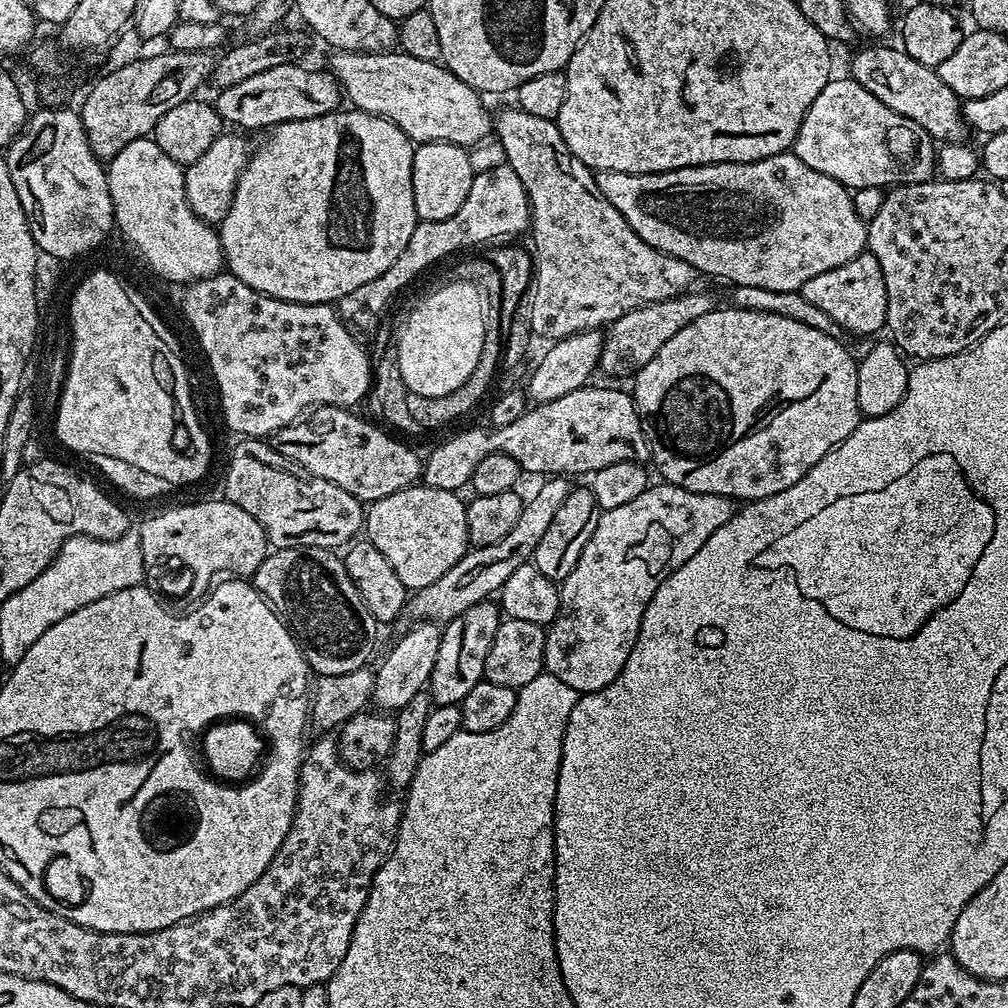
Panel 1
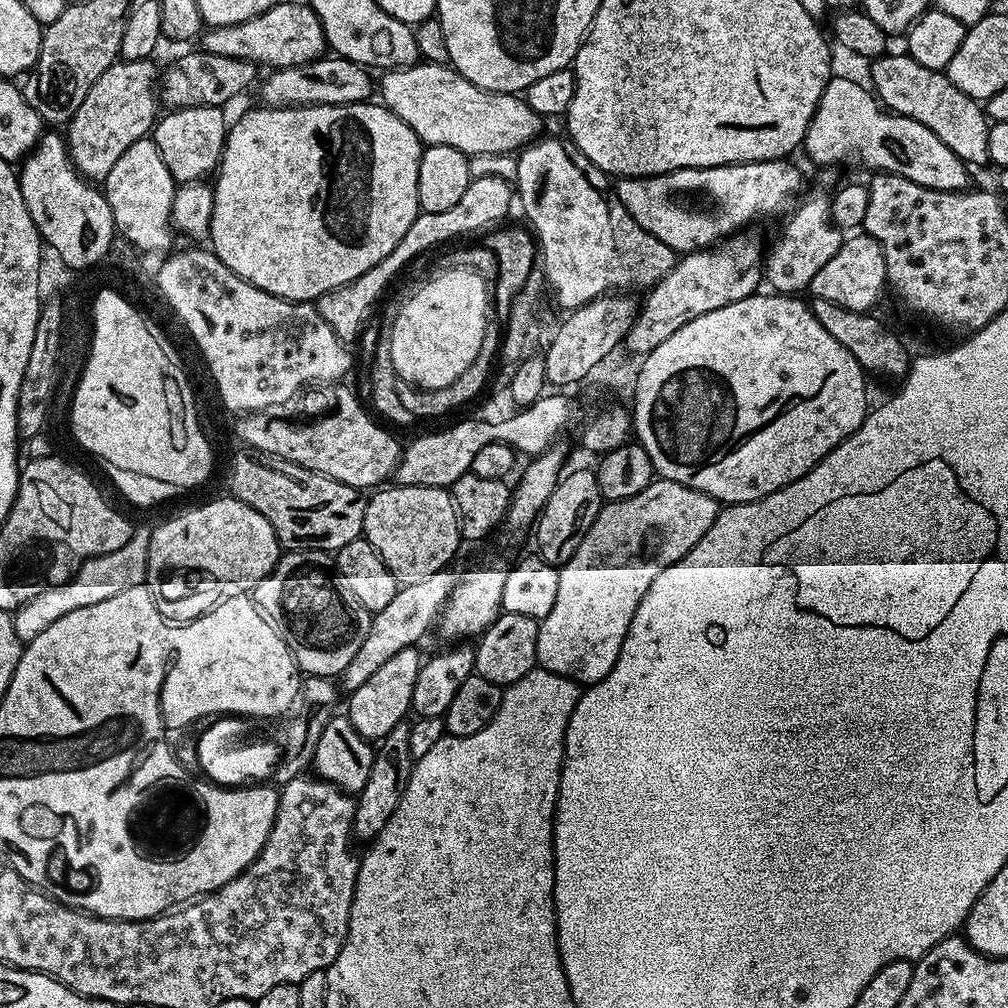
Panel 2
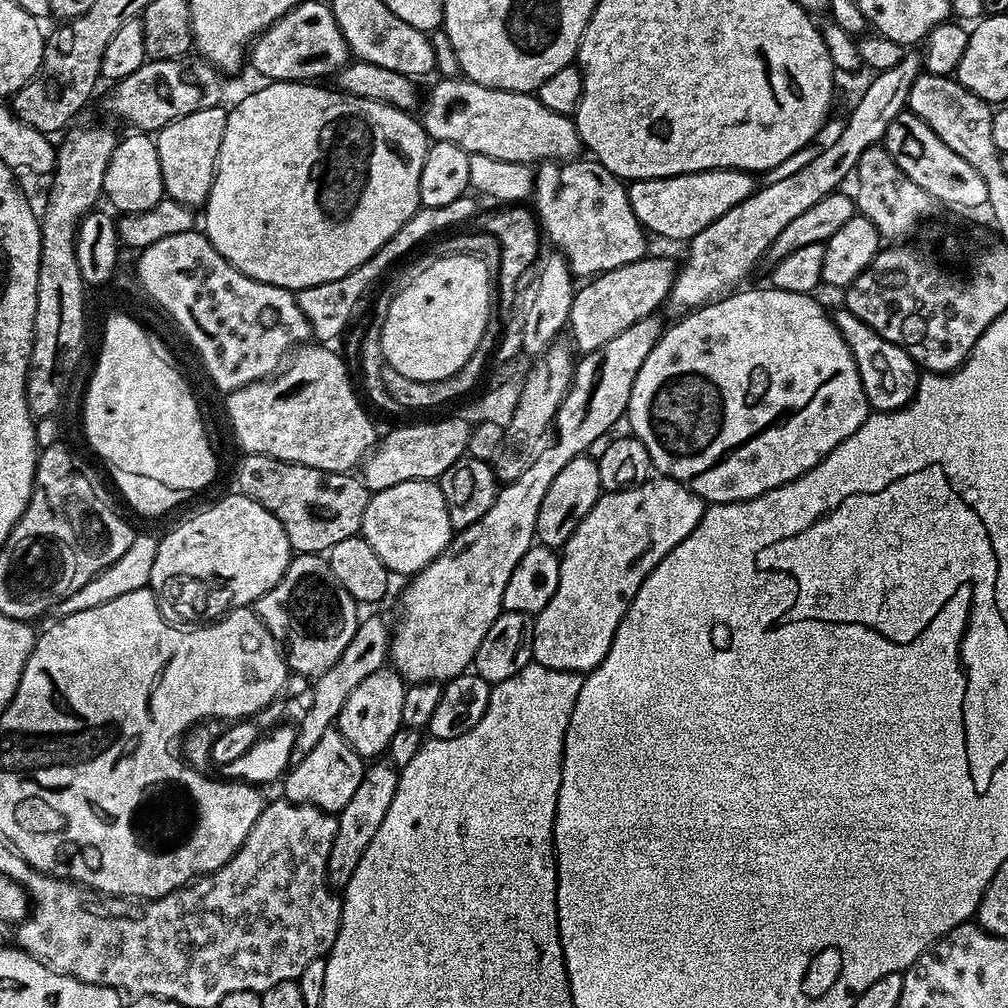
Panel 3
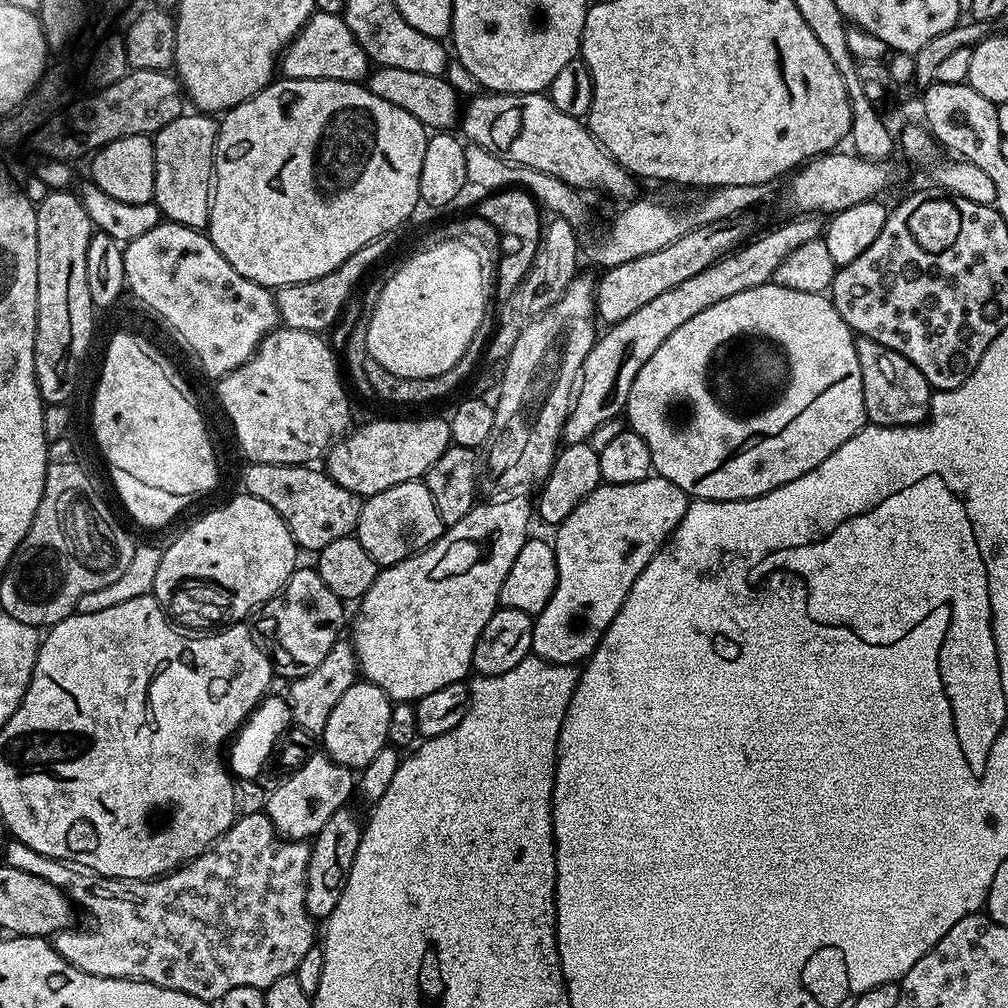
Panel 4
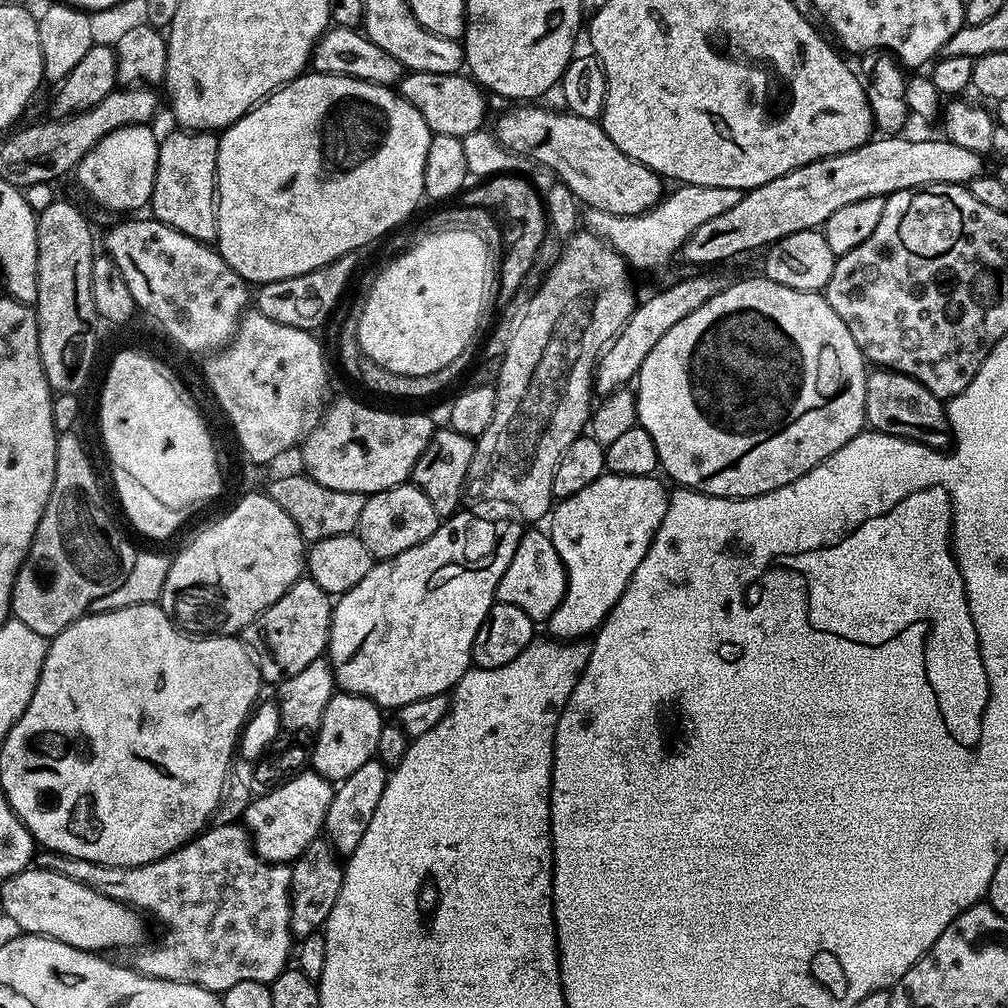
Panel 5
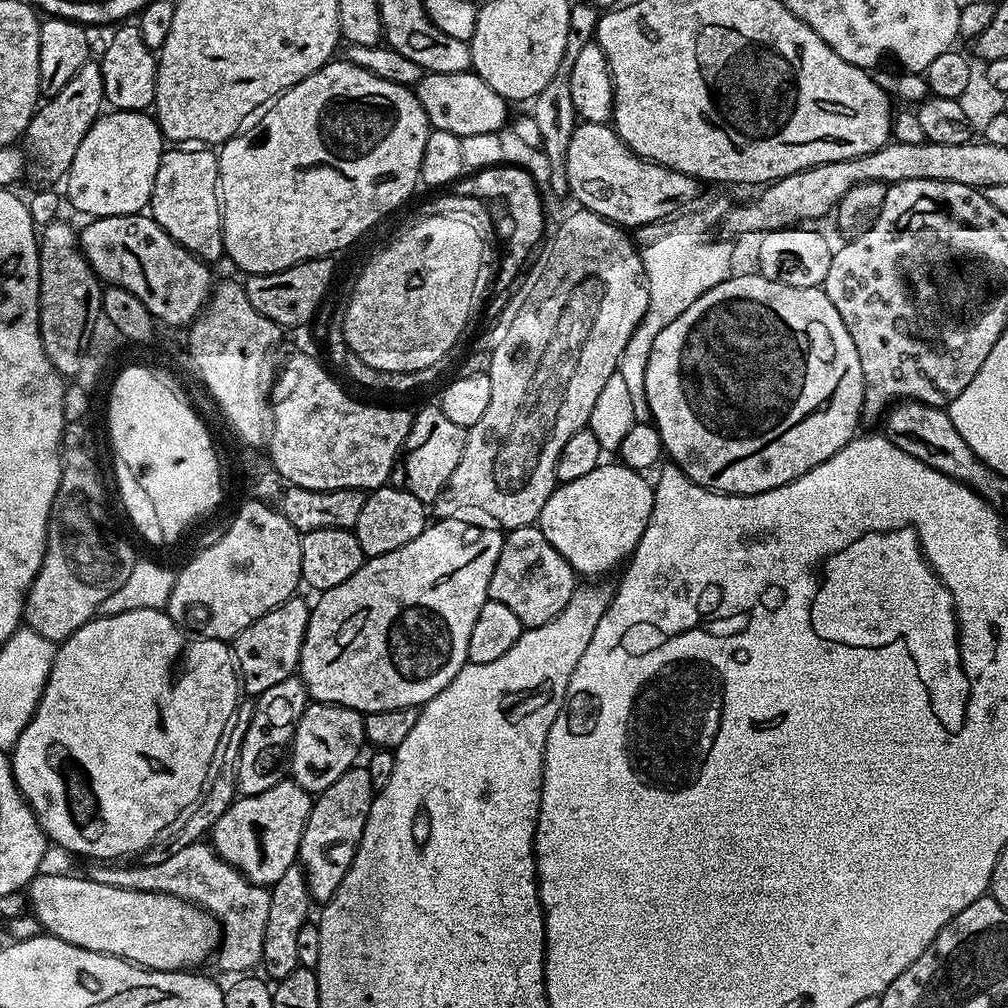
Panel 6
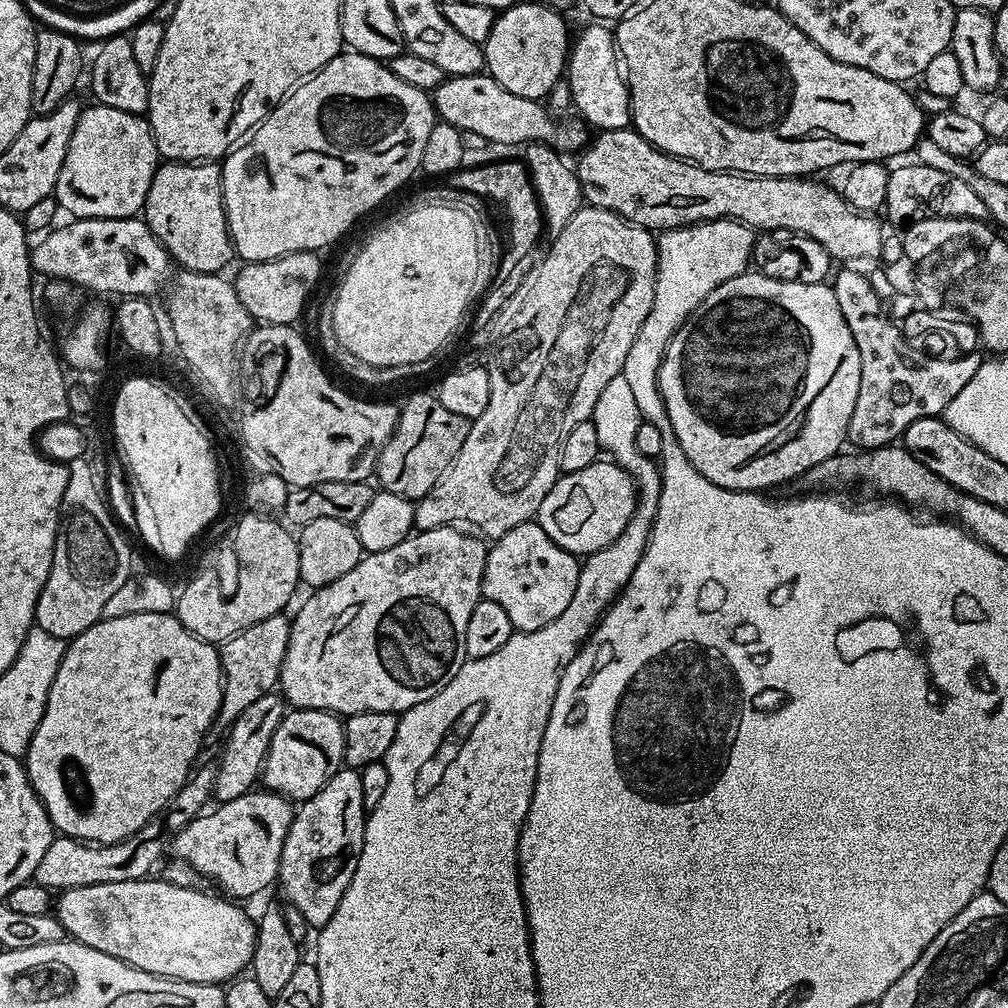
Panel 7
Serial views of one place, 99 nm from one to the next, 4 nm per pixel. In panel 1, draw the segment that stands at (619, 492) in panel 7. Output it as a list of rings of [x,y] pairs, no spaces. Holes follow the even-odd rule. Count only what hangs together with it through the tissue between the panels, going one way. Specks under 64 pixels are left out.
[[[667,482],[659,483],[653,483],[642,494],[638,494],[638,498],[625,502],[623,506],[614,506],[614,510],[601,511],[598,526],[594,526],[594,534],[590,534],[590,542],[586,542],[586,550],[582,550],[582,558],[578,558],[578,566],[574,566],[574,570],[570,570],[568,577],[559,585],[560,612],[554,623],[547,625],[546,628],[544,667],[554,678],[562,678],[562,682],[566,682],[566,686],[573,688],[577,694],[597,692],[608,688],[610,682],[614,682],[614,678],[618,678],[618,674],[622,670],[622,666],[626,666],[626,658],[630,658],[630,650],[638,638],[638,630],[644,621],[646,606],[650,602],[650,598],[654,598],[654,594],[660,589],[660,583],[670,574],[674,574],[674,570],[678,570],[678,566],[682,566],[690,558],[694,558],[694,554],[698,554],[698,550],[702,550],[702,542],[706,542],[706,538],[710,538],[710,534],[714,534],[714,530],[718,530],[718,526],[726,526],[726,522],[730,522],[732,517],[734,504],[726,496],[698,494]]]

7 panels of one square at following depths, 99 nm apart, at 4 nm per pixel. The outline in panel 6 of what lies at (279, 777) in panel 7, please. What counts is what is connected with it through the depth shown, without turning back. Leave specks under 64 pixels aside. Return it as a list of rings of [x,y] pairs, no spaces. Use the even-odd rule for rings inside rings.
[[[309,703],[294,730],[290,760],[292,756],[291,779],[298,786],[302,786],[310,794],[324,792],[346,770],[350,770],[357,763],[360,756],[360,747],[365,747],[364,716],[352,708],[341,704]]]

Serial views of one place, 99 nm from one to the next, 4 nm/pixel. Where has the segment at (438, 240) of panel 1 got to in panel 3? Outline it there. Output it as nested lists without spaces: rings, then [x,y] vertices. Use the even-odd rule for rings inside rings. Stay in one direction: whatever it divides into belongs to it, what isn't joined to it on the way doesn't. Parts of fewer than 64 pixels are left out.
[[[465,194],[454,202],[450,202],[450,206],[421,207],[402,226],[402,230],[398,230],[398,234],[394,234],[394,238],[390,238],[390,242],[386,242],[386,246],[382,246],[369,260],[362,262],[362,266],[358,266],[358,270],[350,270],[350,274],[346,274],[346,278],[341,280],[322,282],[322,286],[306,286],[299,289],[295,293],[298,310],[302,310],[306,322],[312,328],[312,336],[320,342],[332,342],[328,340],[338,339],[343,334],[344,327],[351,322],[352,311],[359,306],[360,299],[368,292],[368,287],[395,260],[402,259],[411,248],[418,247],[427,236],[432,236],[435,232],[442,231],[443,228],[452,228],[455,224],[470,219],[472,215],[472,219],[477,215],[478,207],[476,208],[476,204],[471,198],[473,199],[471,195]]]

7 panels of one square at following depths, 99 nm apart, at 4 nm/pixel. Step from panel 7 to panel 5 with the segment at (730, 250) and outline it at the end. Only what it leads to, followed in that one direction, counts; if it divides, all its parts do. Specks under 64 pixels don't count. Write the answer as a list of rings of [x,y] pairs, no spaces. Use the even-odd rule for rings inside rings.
[[[680,184],[673,188],[676,189],[673,192],[671,189],[653,208],[637,216],[588,208],[582,216],[583,227],[611,244],[613,250],[633,269],[660,268],[675,252],[677,255],[683,249],[686,238],[694,234],[702,222],[710,222],[710,218],[722,214],[722,210],[730,210],[730,206],[735,206],[742,195],[741,189],[730,186]]]

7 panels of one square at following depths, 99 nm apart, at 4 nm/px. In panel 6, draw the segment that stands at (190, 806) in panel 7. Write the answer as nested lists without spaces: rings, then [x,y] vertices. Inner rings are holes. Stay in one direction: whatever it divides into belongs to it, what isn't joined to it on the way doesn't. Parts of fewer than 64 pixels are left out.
[[[243,697],[236,704],[233,713],[230,714],[229,720],[225,723],[225,729],[219,739],[217,749],[214,750],[214,758],[210,762],[208,771],[209,781],[206,789],[201,795],[197,804],[187,813],[186,819],[181,828],[180,834],[169,844],[161,841],[144,850],[142,854],[143,863],[157,865],[158,862],[165,861],[172,853],[177,853],[182,847],[199,841],[211,829],[214,822],[226,812],[230,805],[237,797],[236,791],[236,768],[235,763],[240,756],[242,740],[246,736],[246,729],[250,726],[250,719],[253,717],[256,709],[256,701],[253,697]]]

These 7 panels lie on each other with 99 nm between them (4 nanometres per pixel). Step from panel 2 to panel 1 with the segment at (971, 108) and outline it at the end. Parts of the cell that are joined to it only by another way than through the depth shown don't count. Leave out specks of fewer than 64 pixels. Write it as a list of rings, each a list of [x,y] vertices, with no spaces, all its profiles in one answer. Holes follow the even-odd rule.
[[[899,47],[896,48],[864,48],[861,52],[851,53],[850,76],[878,102],[890,106],[898,114],[910,118],[933,141],[946,144],[959,144],[965,139],[966,125],[964,123],[964,110],[959,96],[938,78],[934,68],[922,66],[922,62],[914,62],[910,54],[906,54]]]

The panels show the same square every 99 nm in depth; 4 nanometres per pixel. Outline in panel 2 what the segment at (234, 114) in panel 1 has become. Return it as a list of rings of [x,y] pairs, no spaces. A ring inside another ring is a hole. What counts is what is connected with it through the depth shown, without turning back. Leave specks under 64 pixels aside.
[[[325,54],[319,60],[312,60],[302,66],[277,68],[267,73],[268,77],[259,85],[260,96],[265,105],[270,108],[297,108],[300,104],[362,104],[371,101],[374,96],[374,76],[362,64],[356,64],[344,56]]]

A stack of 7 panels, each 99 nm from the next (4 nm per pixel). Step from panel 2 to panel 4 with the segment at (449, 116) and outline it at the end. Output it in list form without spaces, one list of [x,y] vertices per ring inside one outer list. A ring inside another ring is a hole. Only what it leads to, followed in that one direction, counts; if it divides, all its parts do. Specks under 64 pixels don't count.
[[[510,92],[507,94],[481,94],[473,96],[467,101],[466,107],[462,112],[462,128],[464,124],[464,132],[462,136],[465,141],[481,144],[486,150],[490,150],[496,156],[500,156],[504,160],[510,160],[514,164],[522,166],[530,166],[534,170],[542,170],[542,174],[554,174],[554,178],[562,178],[562,182],[566,182],[571,188],[577,190],[585,190],[584,188],[597,188],[600,192],[605,192],[608,196],[628,196],[624,198],[632,198],[637,195],[634,183],[634,177],[631,172],[628,172],[620,163],[610,155],[604,147],[599,144],[592,131],[588,129],[587,123],[583,119],[571,116],[570,114],[562,114],[558,110],[558,106],[554,106],[554,102],[548,99],[547,95],[539,92]]]

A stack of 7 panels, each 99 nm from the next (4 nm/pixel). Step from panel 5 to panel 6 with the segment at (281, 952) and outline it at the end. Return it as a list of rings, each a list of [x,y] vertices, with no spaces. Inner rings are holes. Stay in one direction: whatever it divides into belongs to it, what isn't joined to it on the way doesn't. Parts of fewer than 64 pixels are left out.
[[[211,843],[188,844],[157,865],[137,862],[133,868],[116,868],[120,866],[105,866],[96,862],[91,866],[93,868],[86,872],[90,880],[135,892],[163,892],[165,896],[197,904],[210,913],[222,933],[214,953],[218,971],[248,974],[261,967],[266,918],[270,918],[270,891],[265,885],[250,882],[237,868],[231,868],[216,855]]]

